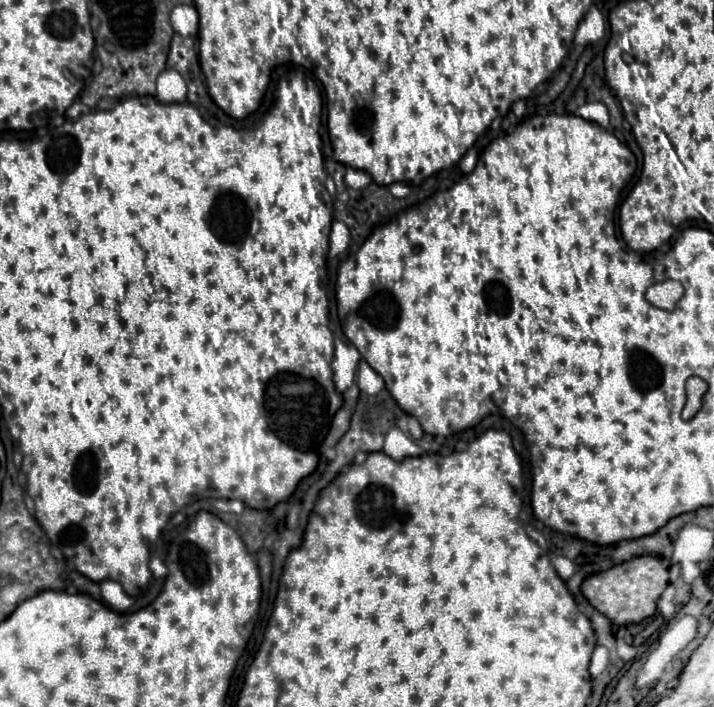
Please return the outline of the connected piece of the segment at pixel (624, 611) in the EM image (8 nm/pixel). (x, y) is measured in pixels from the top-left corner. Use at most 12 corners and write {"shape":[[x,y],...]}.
{"shape":[[639,556],[585,578],[581,592],[613,624],[657,612],[669,572]]}

